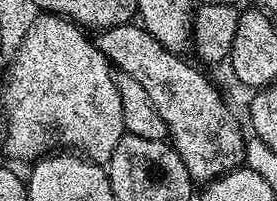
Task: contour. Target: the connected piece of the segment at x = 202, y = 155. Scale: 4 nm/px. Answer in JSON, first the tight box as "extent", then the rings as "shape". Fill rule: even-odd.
{"extent":[96,23,247,183],"shape":[[[138,23],[103,29],[97,34],[96,44],[117,72],[132,75],[148,91],[152,107],[164,119],[170,144],[184,159],[184,167],[188,167],[188,175],[195,183],[214,181],[245,162],[247,138],[242,137],[238,117],[226,106],[221,91],[197,69],[197,64],[189,65],[185,56],[156,43]]]}

